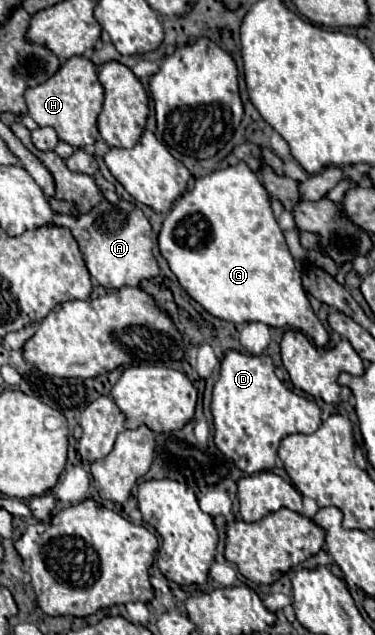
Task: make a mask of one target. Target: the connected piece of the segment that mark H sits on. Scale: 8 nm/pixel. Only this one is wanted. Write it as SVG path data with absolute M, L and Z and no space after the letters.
M72 57L58 69L58 75L54 79L48 79L46 83L32 87L24 93L28 115L40 125L40 127L54 127L58 133L58 139L72 145L74 149L84 149L94 145L98 137L96 119L102 111L102 99L104 91L98 83L96 67L92 61L84 57Z

